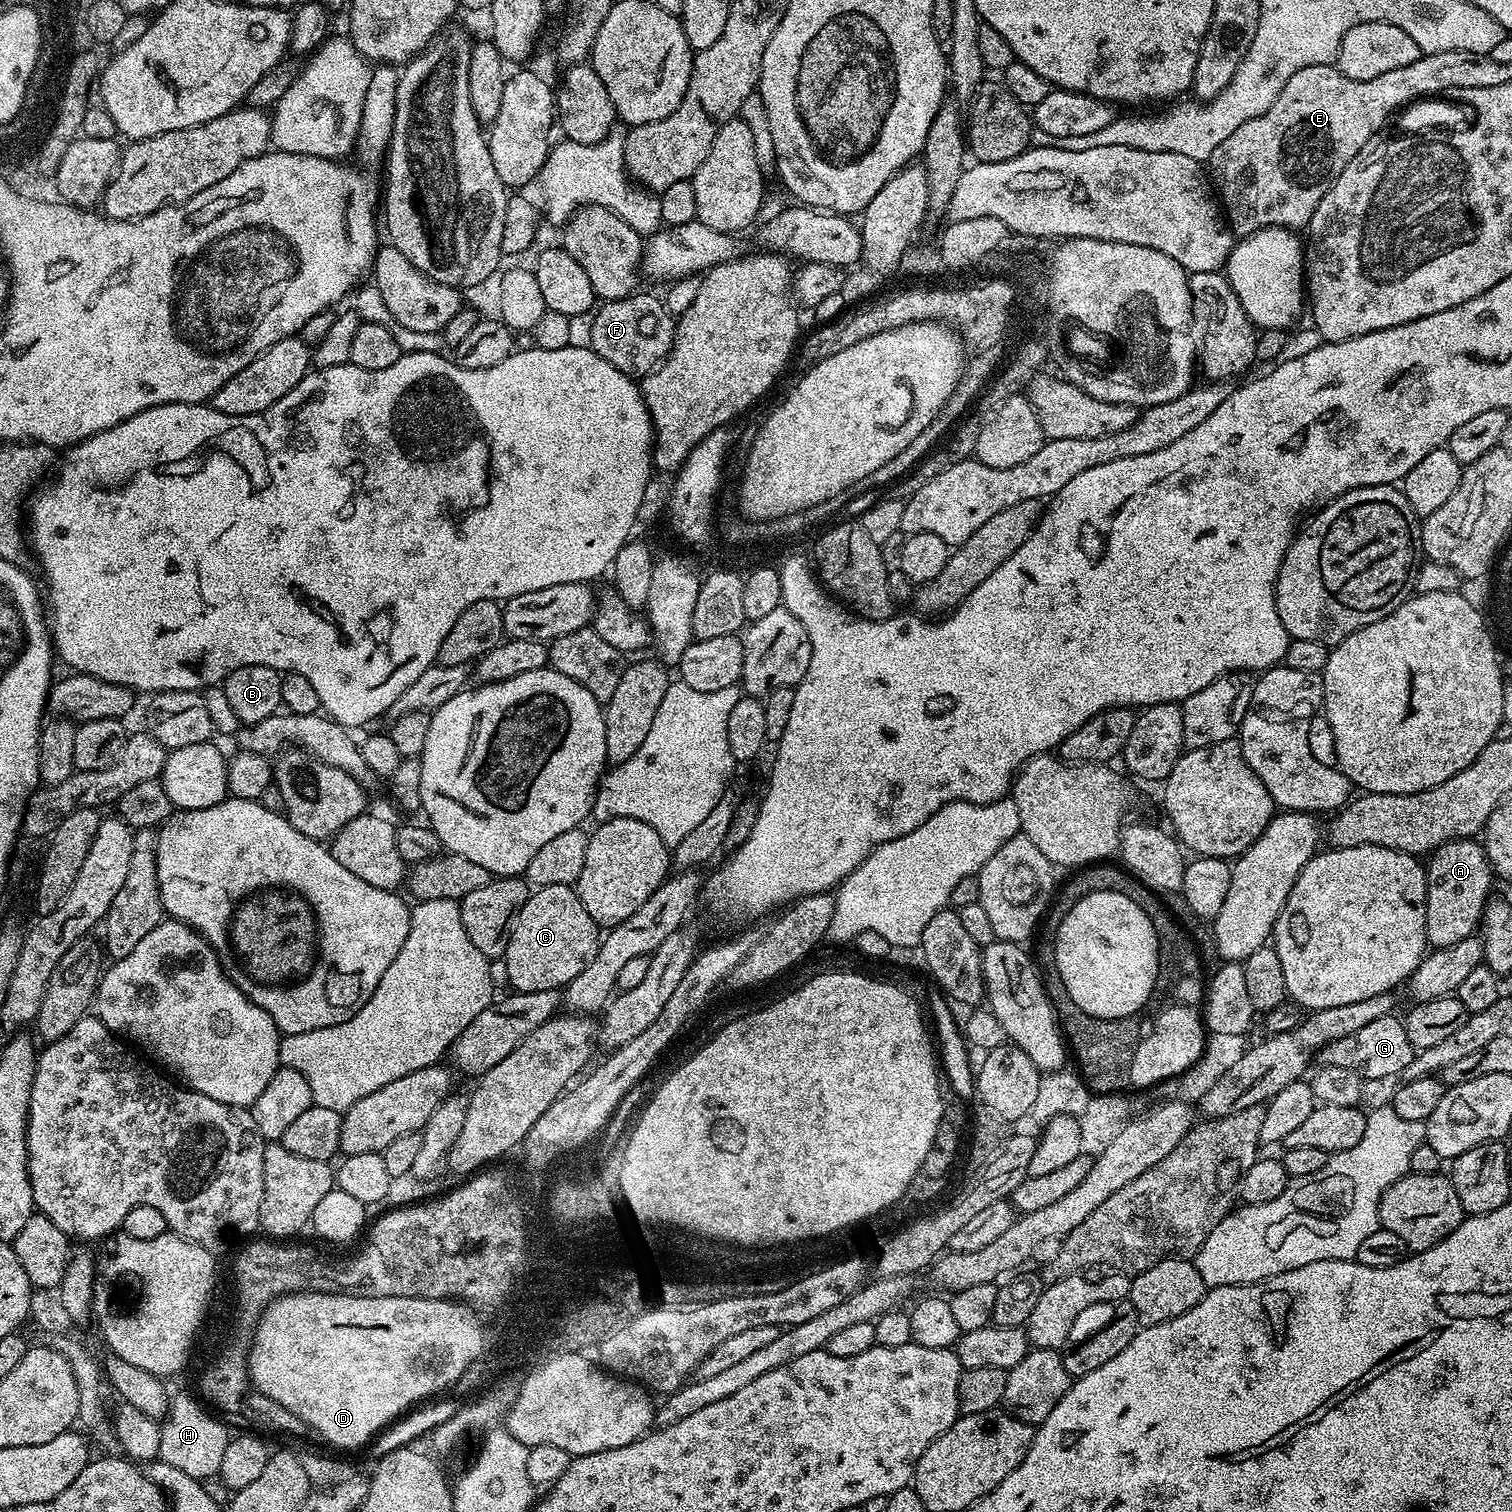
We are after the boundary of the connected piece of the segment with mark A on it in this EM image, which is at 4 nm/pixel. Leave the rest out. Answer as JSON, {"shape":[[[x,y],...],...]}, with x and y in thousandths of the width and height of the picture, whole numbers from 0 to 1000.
{"shape":[[[976,555],[960,556],[946,564],[943,571],[943,620],[947,627],[956,627],[967,623],[978,614],[981,599],[985,595],[988,577],[981,564],[981,558]]]}

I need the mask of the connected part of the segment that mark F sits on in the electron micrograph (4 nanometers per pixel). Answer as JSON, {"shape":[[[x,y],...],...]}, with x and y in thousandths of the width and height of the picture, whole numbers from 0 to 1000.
{"shape":[[[419,194],[411,198],[400,198],[392,206],[393,216],[390,221],[392,232],[403,239],[411,247],[425,250],[433,243],[437,243],[437,238],[444,231],[447,220],[447,212],[435,195],[423,196]]]}

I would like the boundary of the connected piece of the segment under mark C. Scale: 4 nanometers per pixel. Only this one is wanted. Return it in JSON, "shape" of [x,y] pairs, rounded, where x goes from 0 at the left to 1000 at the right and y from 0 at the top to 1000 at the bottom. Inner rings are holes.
{"shape":[[[362,585],[355,587],[339,609],[336,625],[332,633],[333,643],[343,656],[372,655],[396,631],[398,624],[397,612],[388,604],[380,587]]]}

